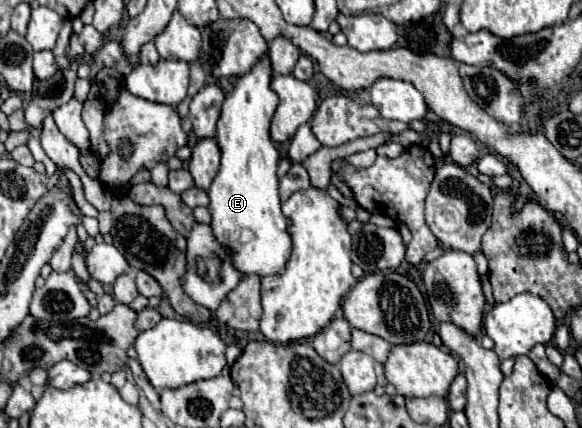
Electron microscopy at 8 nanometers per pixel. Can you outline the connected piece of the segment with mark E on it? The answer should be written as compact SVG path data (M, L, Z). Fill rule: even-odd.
M265 54L247 74L237 78L233 90L225 96L215 136L221 148L221 168L209 188L215 238L229 246L237 270L259 276L279 272L289 260L287 220L281 212L277 190L279 152L269 136L269 124L279 104L277 94L271 90L271 78L273 68L269 54Z

